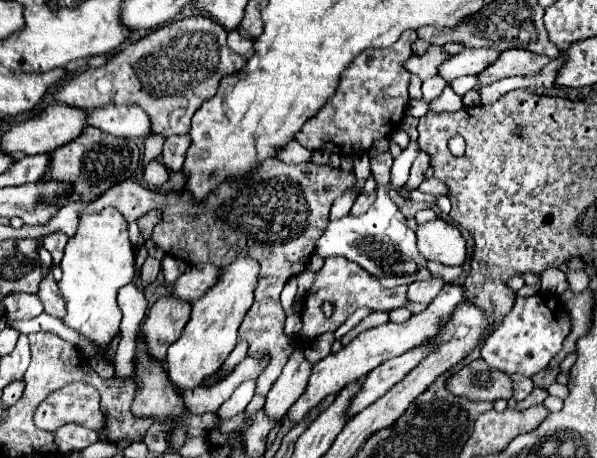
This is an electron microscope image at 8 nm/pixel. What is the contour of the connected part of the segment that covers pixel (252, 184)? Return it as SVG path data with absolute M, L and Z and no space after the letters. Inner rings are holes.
M271 158L263 162L251 176L223 184L223 188L199 204L199 208L195 208L195 204L187 204L187 196L183 196L183 192L179 196L163 196L133 180L125 180L89 204L87 212L113 206L125 216L127 222L133 222L147 210L162 211L162 219L154 227L152 238L167 254L177 256L187 264L213 262L223 266L225 262L233 262L241 252L257 260L259 278L255 288L255 302L245 314L245 320L239 328L239 338L249 342L249 352L271 352L271 364L257 378L255 388L255 396L267 396L293 352L291 340L283 334L285 314L279 302L279 294L291 276L299 276L307 268L315 250L315 240L329 224L329 208L333 200L343 196L345 190L353 188L353 184L353 170L347 172L343 168L315 162L285 164L277 158Z

